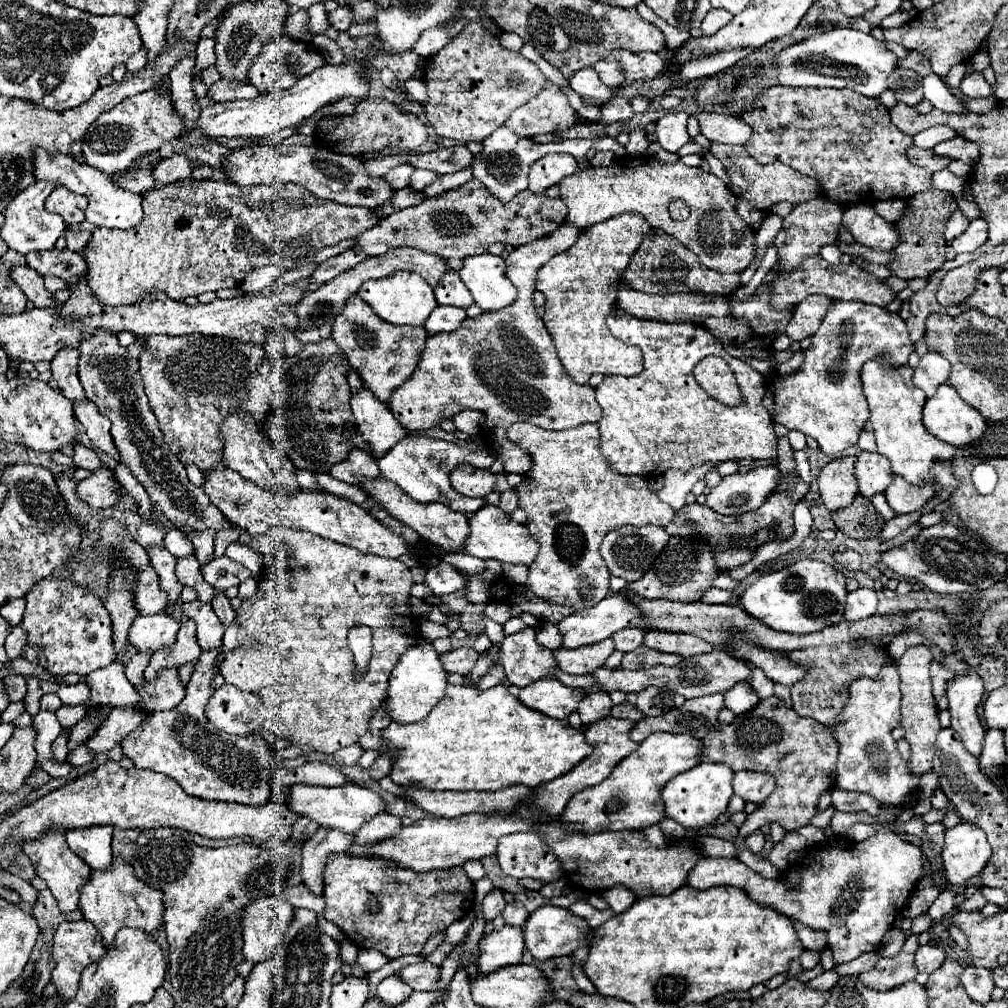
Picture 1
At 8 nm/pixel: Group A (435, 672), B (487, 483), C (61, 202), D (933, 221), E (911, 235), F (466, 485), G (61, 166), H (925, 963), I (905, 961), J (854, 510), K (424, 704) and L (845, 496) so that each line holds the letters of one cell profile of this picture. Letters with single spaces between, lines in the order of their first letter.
A K
B F
C
D E
G
H
I
J
L

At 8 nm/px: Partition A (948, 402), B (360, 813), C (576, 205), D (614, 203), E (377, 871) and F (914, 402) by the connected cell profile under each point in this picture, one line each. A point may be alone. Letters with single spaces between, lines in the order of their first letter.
A
B
C D
E
F

